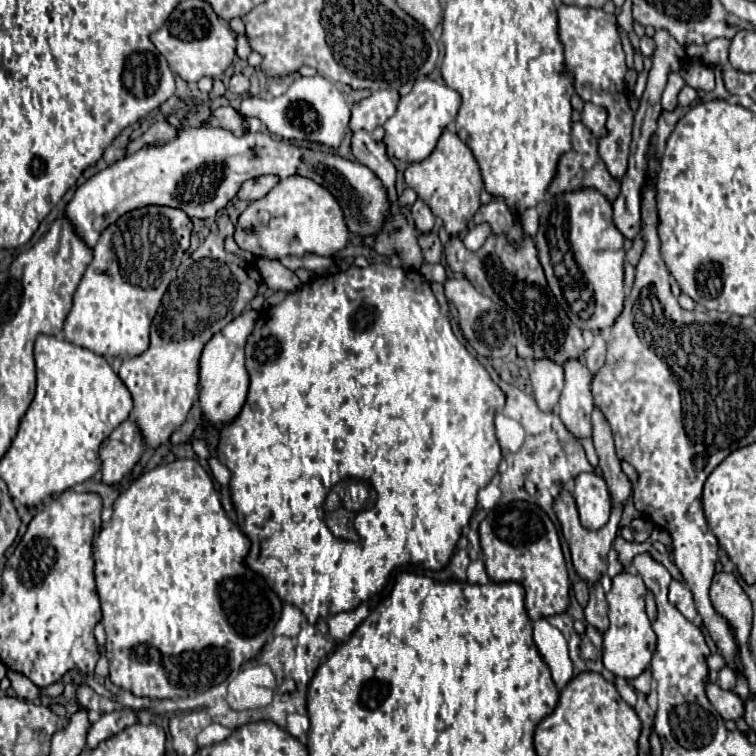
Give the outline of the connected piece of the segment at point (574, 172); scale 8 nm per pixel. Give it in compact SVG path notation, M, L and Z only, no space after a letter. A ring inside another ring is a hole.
M576 122L572 124L572 148L560 158L556 178L552 180L548 192L562 194L562 192L576 192L582 188L594 188L602 196L606 196L608 202L614 202L616 196L620 194L620 180L610 176L604 160L598 156L598 140L592 136L592 132L588 132L588 128L584 128L582 122Z

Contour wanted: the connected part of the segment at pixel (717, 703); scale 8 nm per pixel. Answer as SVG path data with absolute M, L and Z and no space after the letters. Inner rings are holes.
M708 682L706 692L708 700L714 704L714 708L724 720L738 720L744 716L744 702L738 698L736 692L726 692L714 682Z

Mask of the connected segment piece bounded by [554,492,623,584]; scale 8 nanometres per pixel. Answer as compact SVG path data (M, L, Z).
M562 492L562 494L556 498L556 502L554 502L554 512L556 512L558 520L560 520L562 534L564 534L566 542L570 544L570 553L572 564L574 564L574 570L578 572L578 576L580 576L582 580L596 584L596 582L600 580L600 576L606 572L606 568L608 568L606 556L608 556L608 550L612 548L612 540L616 538L622 511L623 508L621 507L613 507L610 515L610 522L608 522L604 528L592 532L592 530L586 530L586 528L580 524L580 520L578 520L578 510L576 510L576 502L574 502L572 494Z

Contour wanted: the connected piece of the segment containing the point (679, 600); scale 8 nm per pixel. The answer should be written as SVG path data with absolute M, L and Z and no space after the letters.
M672 580L670 592L668 592L668 600L670 600L670 602L682 612L682 616L688 618L690 622L698 616L696 606L694 606L694 600L692 600L692 592L688 590L688 586L686 586L684 582Z

